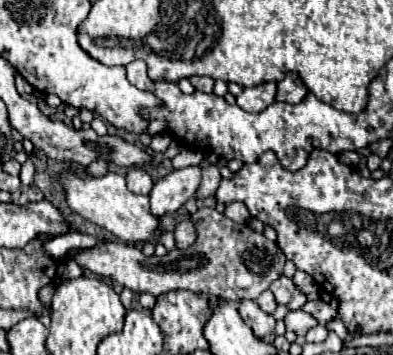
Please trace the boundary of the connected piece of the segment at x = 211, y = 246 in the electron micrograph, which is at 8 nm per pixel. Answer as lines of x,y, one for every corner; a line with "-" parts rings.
200,208
192,214
198,240
188,250
174,248
166,256
144,256
134,244
108,242
102,246
86,248
76,256
76,262
130,288
134,292
150,292
154,296
170,290
192,290
210,298
222,298
226,302
240,302
244,298
256,300
268,286
282,274
286,262
276,242
270,242
264,234
254,232
248,224
236,224
214,208

